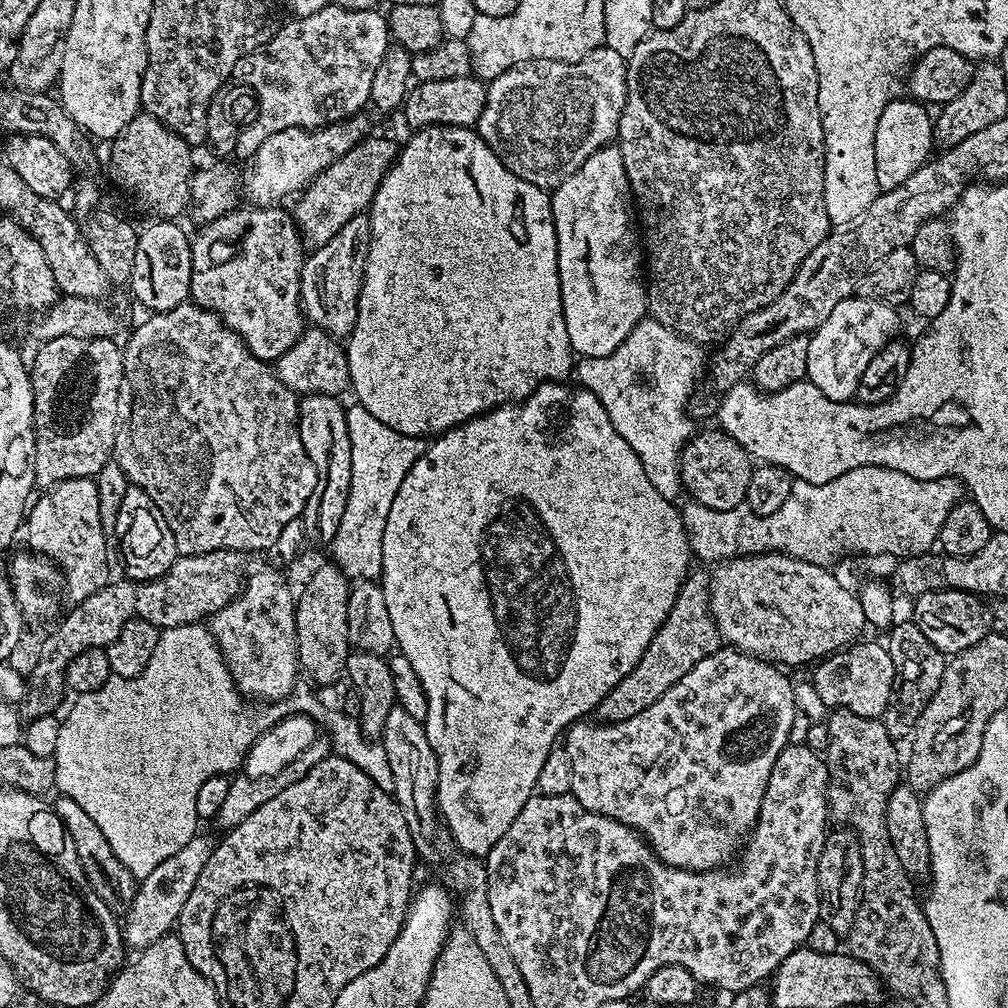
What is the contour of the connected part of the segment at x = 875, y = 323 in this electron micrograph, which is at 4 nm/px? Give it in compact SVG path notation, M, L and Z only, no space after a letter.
M855 294L848 300L838 302L830 318L826 318L826 322L822 322L822 326L808 336L807 383L812 383L825 401L851 401L860 384L862 370L870 366L870 358L874 358L874 354L878 354L878 350L882 350L882 346L897 335L896 312L893 305L867 300Z

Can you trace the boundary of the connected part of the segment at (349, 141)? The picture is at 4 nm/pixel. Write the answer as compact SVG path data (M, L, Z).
M357 114L347 120L327 124L324 128L291 128L270 134L270 138L251 153L252 161L244 172L244 196L248 199L245 201L256 206L276 206L283 196L295 197L319 172L326 171L335 160L342 158L342 154L365 139L369 132L367 118L364 114Z

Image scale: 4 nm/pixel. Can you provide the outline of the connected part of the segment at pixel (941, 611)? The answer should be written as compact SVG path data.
M937 588L915 597L913 604L916 605L910 616L918 630L922 630L922 634L926 634L936 649L948 658L974 646L974 642L982 642L982 638L986 638L994 628L991 607L981 597L970 592L959 592L956 588Z

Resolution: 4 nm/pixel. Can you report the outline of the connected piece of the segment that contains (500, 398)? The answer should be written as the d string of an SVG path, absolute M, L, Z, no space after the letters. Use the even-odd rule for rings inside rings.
M439 124L413 131L411 135L399 149L392 169L382 178L370 205L368 221L372 227L372 241L366 254L358 318L351 336L347 337L346 351L351 391L356 392L358 403L366 406L378 422L386 422L402 434L432 438L505 404L518 404L538 386L567 381L574 372L574 353L570 334L566 334L551 195L506 170L503 162L496 159L494 150L490 150L480 133L472 128L443 128Z

